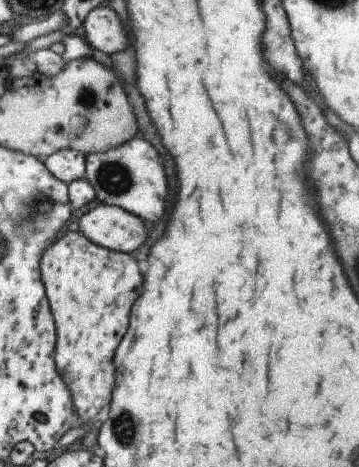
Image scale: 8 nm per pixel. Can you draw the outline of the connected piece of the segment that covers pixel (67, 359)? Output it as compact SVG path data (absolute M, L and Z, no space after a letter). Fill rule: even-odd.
M67 231L43 250L39 272L56 332L55 370L71 392L78 424L85 426L109 402L111 356L125 334L129 308L141 288L141 274L129 254L93 244L78 231Z

